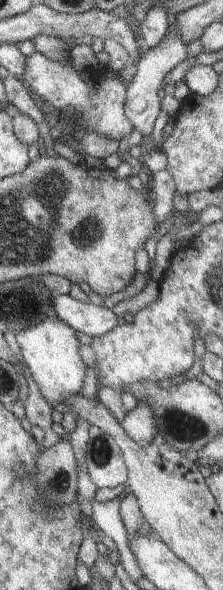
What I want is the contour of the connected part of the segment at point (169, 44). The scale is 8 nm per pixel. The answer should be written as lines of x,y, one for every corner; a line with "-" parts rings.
170,24
170,29
162,43
155,48
149,48
146,52
144,57
136,61
135,76
127,87
127,96
123,107
124,113
130,120
130,123
132,123
135,129
138,129
138,131
142,133
142,144
144,139
151,135
154,121
156,121
158,114
161,112
160,104
162,98
158,95
158,91
160,91
162,87
164,77
166,77
178,63
188,57
187,45
183,42
183,39
180,39
175,26
172,24

